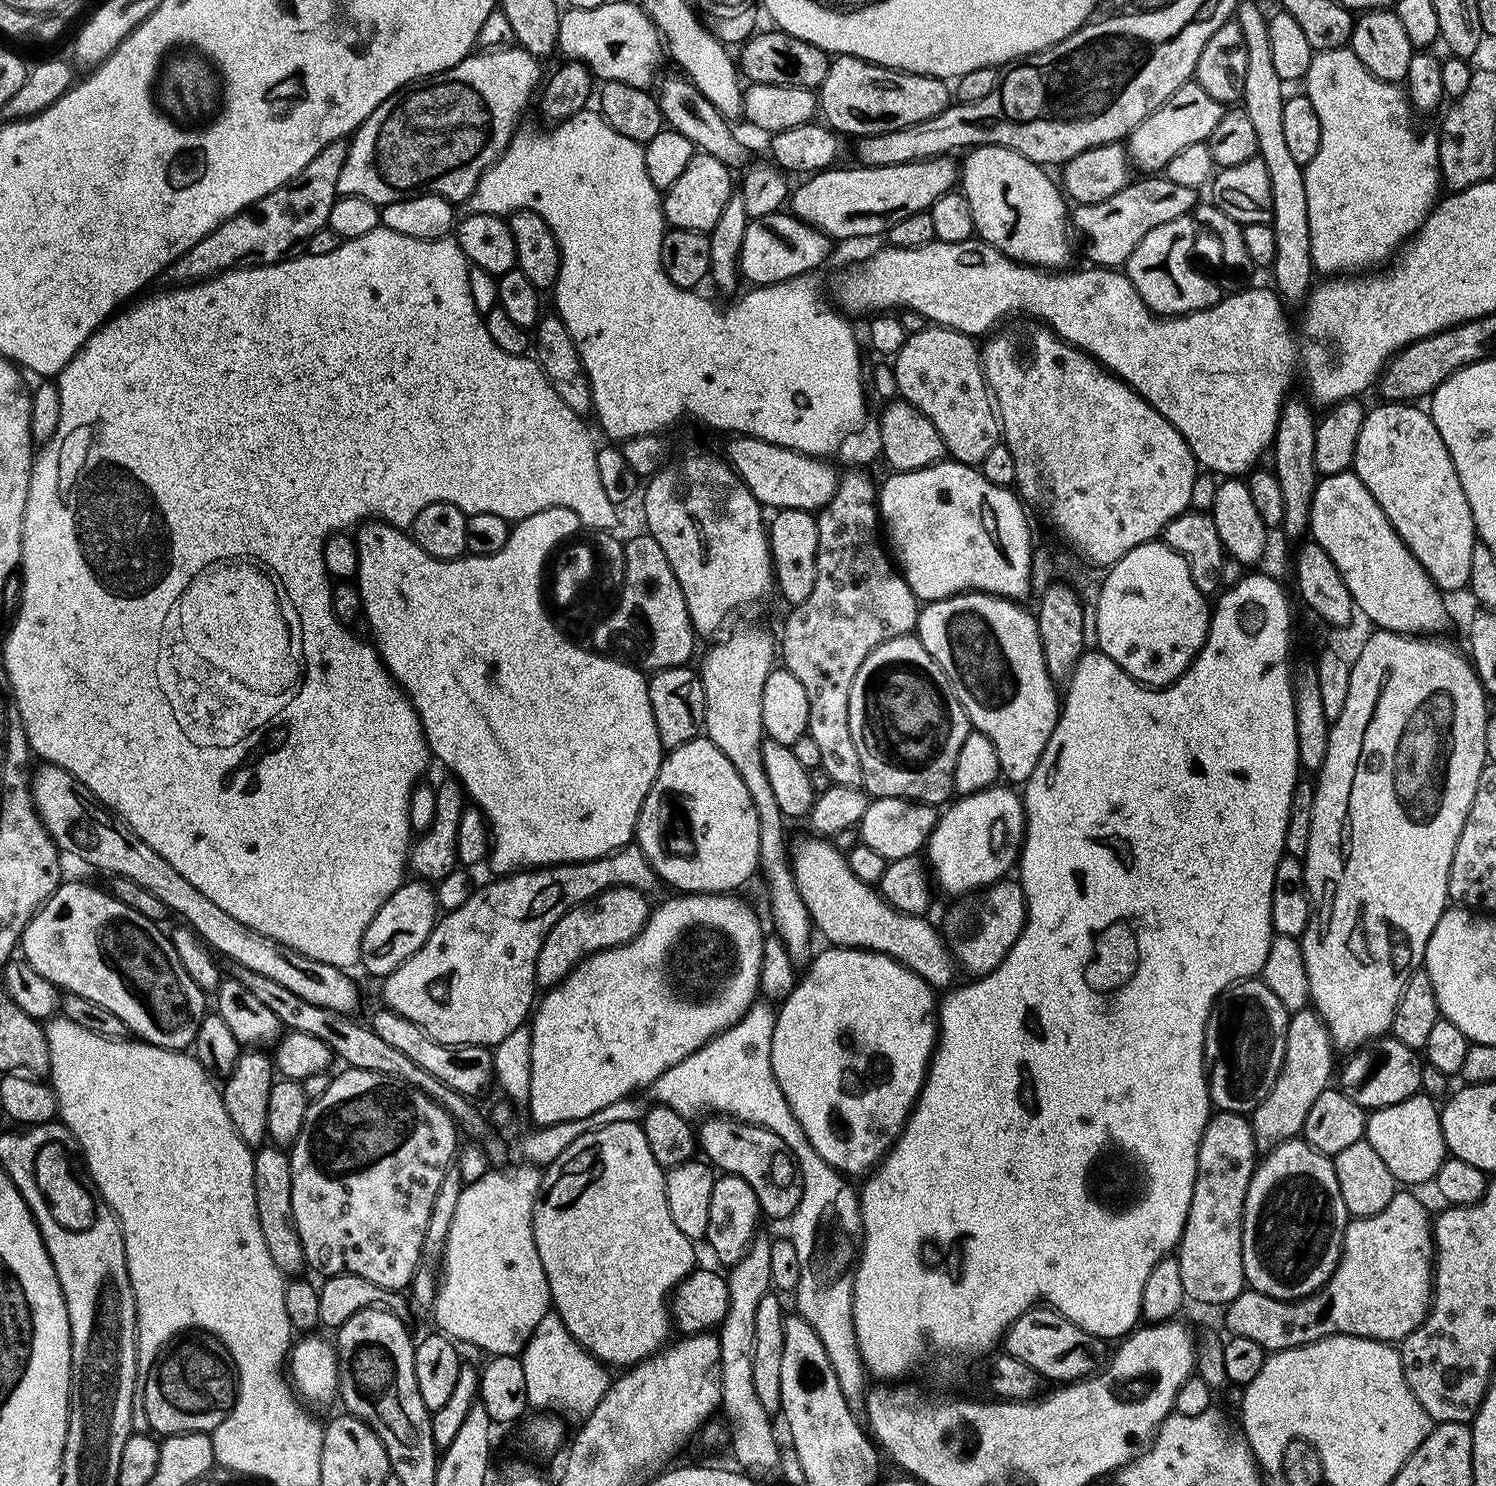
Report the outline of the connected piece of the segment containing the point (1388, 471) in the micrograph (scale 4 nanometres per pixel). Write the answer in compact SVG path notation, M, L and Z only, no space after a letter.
M1380 402L1377 408L1369 407L1358 430L1351 471L1374 494L1374 502L1382 506L1398 538L1422 562L1437 588L1449 594L1468 587L1470 557L1478 542L1476 523L1438 426L1425 409L1416 407L1420 406L1412 402Z

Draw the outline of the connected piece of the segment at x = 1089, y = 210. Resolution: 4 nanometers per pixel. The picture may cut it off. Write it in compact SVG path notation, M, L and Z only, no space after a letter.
M1148 174L1140 179L1144 180L1133 179L1122 190L1118 190L1118 194L1097 204L1079 205L1071 213L1070 224L1075 239L1076 236L1080 239L1080 244L1084 247L1085 254L1093 260L1093 265L1123 265L1141 238L1150 234L1150 230L1166 222L1174 222L1174 218L1189 215L1197 207L1197 189L1178 186L1178 182L1170 182L1164 174Z

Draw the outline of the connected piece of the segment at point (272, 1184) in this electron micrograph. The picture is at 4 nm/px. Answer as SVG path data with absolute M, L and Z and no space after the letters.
M265 1146L255 1149L254 1162L254 1196L258 1206L258 1222L270 1250L270 1258L285 1274L300 1274L305 1271L306 1261L298 1230L294 1222L294 1202L290 1198L292 1189L292 1162L289 1153L280 1146Z

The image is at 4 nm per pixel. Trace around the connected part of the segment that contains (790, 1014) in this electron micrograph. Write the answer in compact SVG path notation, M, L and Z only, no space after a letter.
M825 947L825 952L818 951L811 957L807 965L808 973L801 975L796 981L796 987L783 1003L779 1005L780 1013L776 1016L776 1024L771 1025L772 1041L770 1042L770 1066L774 1070L774 1078L806 1138L810 1144L822 1154L822 1158L831 1168L837 1168L845 1177L863 1177L871 1173L880 1161L888 1154L888 1149L896 1143L900 1133L904 1131L904 1123L912 1112L912 1107L924 1089L924 1079L928 1076L928 1066L938 1039L938 1000L934 989L923 980L918 973L912 972L904 964L886 953L872 952L864 948Z

